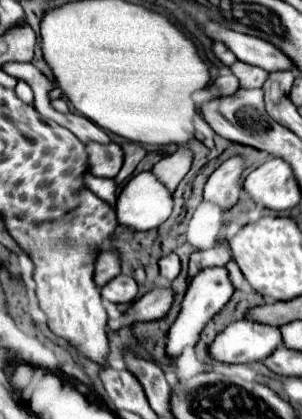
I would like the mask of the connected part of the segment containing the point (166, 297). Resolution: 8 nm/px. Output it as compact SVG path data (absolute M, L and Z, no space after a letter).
M162 288L162 290L152 290L138 298L130 308L116 320L108 320L110 330L118 330L122 326L130 326L136 320L162 320L168 316L170 308L174 304L174 290L172 288Z

